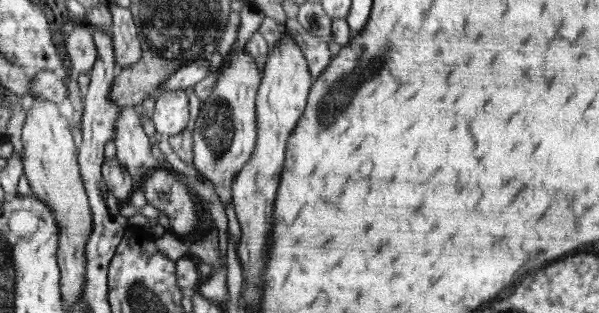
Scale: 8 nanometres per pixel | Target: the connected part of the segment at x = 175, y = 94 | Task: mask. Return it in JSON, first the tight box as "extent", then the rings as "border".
{"extent":[152,90,189,134],"border":[[[185,90],[161,92],[154,101],[152,120],[157,133],[180,134],[189,123],[189,99]]]}

